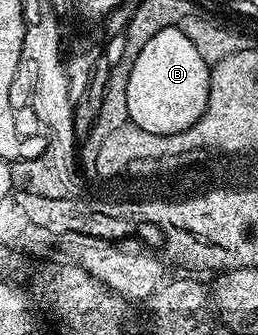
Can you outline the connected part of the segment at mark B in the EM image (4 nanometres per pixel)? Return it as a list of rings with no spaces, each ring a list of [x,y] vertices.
[[[178,25],[167,27],[148,41],[145,48],[141,49],[136,64],[133,65],[127,94],[127,117],[137,128],[143,128],[145,132],[176,134],[197,124],[197,120],[207,107],[210,87],[210,65],[208,62],[201,58],[192,41],[179,30]]]

